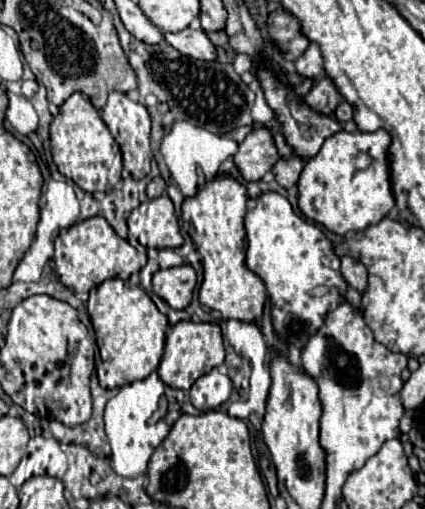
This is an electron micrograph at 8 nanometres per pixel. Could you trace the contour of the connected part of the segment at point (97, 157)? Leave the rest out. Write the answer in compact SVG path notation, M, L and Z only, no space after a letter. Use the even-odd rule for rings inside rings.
M74 92L60 106L58 116L50 124L50 142L52 142L52 158L58 170L76 186L80 186L84 192L88 194L96 190L106 192L114 188L114 184L120 180L122 172L120 148L114 142L108 126L102 122L100 112L82 92Z

